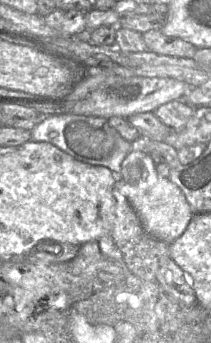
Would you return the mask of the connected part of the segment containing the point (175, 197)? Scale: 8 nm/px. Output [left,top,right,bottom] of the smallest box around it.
[116,150,193,243]

